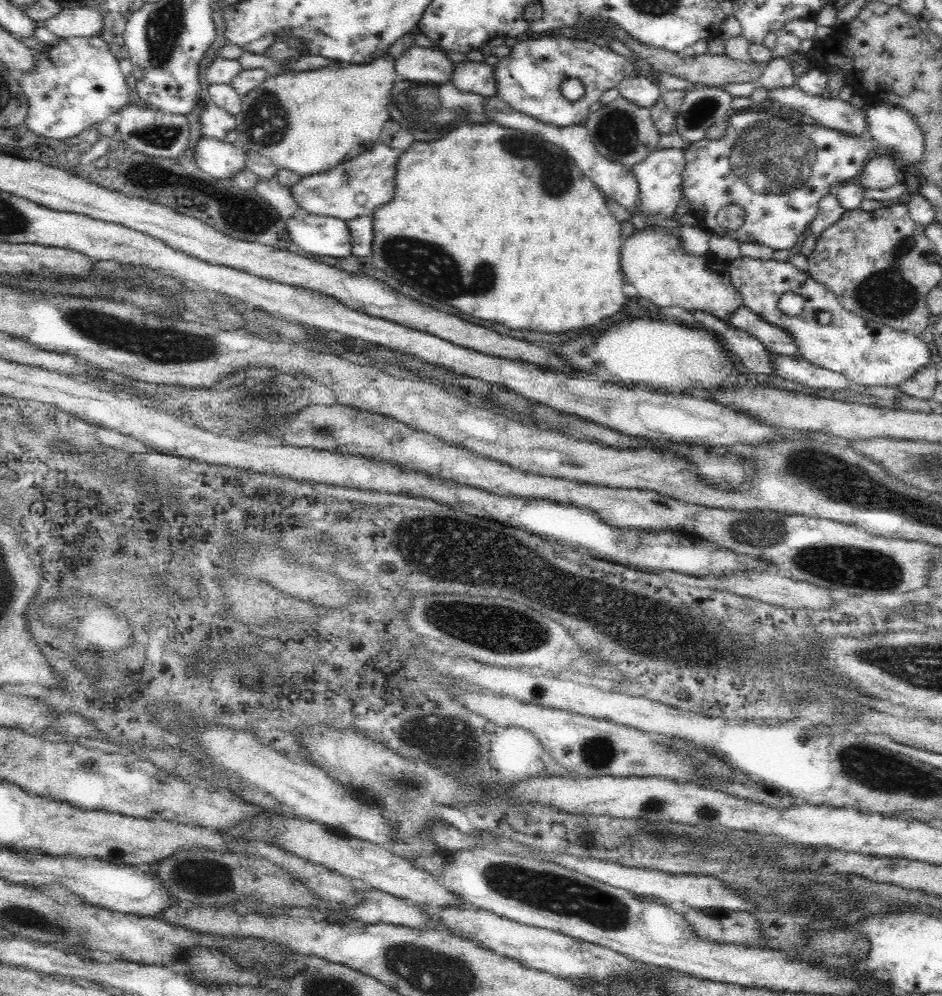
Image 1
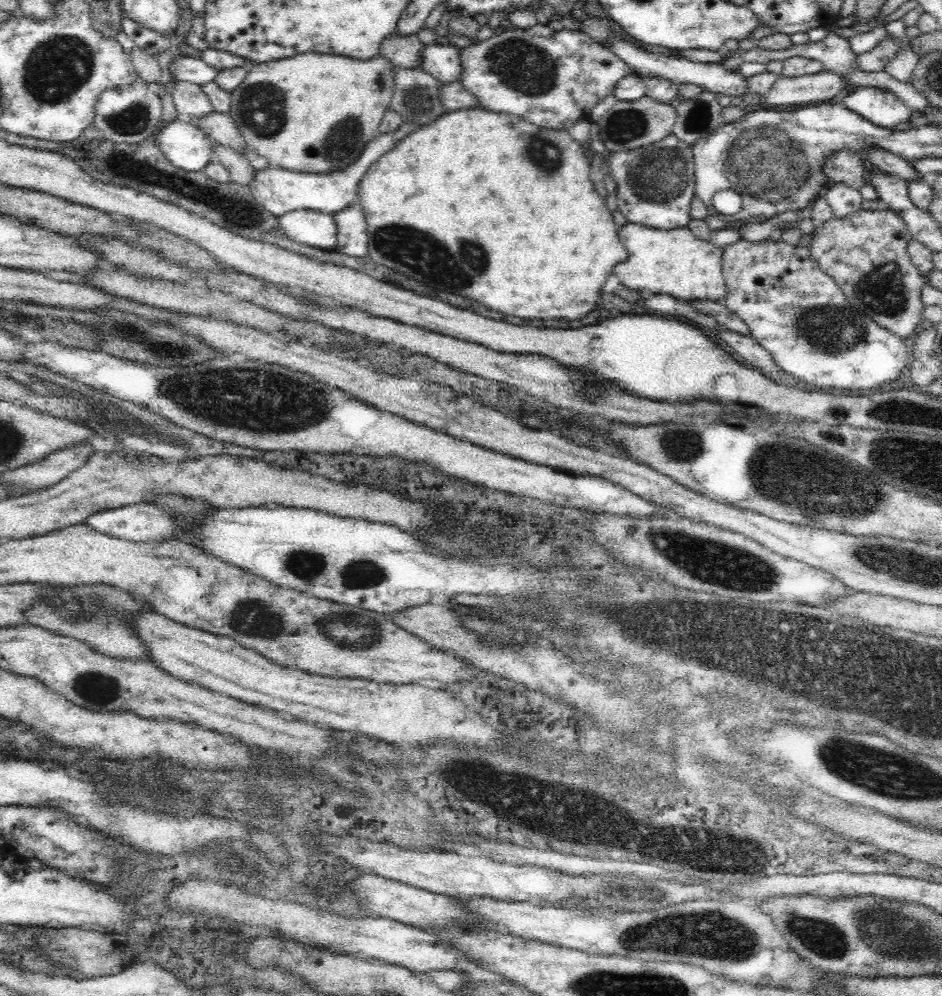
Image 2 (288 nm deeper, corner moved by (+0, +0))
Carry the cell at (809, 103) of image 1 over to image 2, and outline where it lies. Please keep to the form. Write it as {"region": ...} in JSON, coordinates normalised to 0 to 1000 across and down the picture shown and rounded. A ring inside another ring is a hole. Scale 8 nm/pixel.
{"region":[[[645,38],[643,44],[639,44],[641,48],[650,50],[658,60],[662,60],[669,68],[673,68],[682,78],[705,78],[709,82],[715,82],[720,86],[724,84],[735,84],[745,88],[747,92],[756,92],[760,96],[790,96],[794,94],[794,86],[792,86],[792,76],[788,76],[786,72],[779,72],[775,68],[769,68],[764,64],[743,64],[743,62],[732,62],[720,56],[705,56],[705,54],[690,54],[682,48],[675,48],[671,42],[660,42],[656,38]]]}

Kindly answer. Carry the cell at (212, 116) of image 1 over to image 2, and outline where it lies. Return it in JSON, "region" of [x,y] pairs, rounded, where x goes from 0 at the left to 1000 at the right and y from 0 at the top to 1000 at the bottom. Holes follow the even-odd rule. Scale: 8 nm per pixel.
{"region":[[[187,82],[185,88],[185,104],[191,114],[191,118],[214,118],[219,114],[225,114],[225,102],[219,98],[212,86],[202,82]]]}

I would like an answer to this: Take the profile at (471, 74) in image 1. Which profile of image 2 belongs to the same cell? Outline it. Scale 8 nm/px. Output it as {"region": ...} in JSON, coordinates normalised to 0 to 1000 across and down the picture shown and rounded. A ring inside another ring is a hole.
{"region":[[[450,44],[446,70],[461,76],[467,84],[488,82],[490,64],[488,64],[488,48],[467,46],[467,44]]]}

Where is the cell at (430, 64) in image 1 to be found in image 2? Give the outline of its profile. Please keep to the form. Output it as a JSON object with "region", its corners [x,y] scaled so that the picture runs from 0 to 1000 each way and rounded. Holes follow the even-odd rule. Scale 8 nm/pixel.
{"region":[[[420,32],[403,44],[403,56],[412,58],[420,68],[446,68],[448,50],[450,44],[444,36],[423,36]]]}

